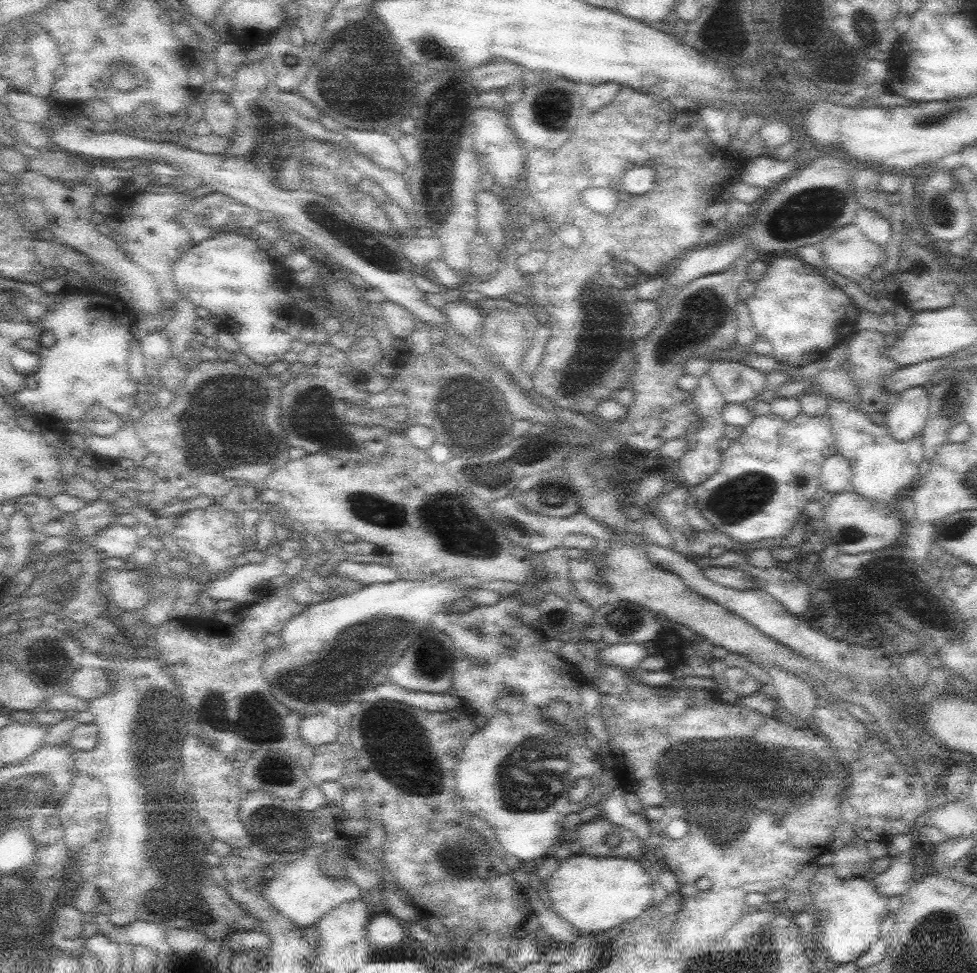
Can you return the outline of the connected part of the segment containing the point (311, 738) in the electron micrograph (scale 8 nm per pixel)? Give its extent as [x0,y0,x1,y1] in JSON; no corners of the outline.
[299,714,341,748]

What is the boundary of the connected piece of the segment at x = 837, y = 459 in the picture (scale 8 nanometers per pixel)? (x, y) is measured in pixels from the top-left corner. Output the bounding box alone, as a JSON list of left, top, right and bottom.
[821,454,851,498]

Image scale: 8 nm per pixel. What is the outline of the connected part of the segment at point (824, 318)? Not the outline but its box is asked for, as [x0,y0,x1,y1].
[745,254,859,366]

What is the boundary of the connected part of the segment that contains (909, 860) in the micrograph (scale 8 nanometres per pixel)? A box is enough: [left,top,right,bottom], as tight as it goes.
[875,854,915,896]

